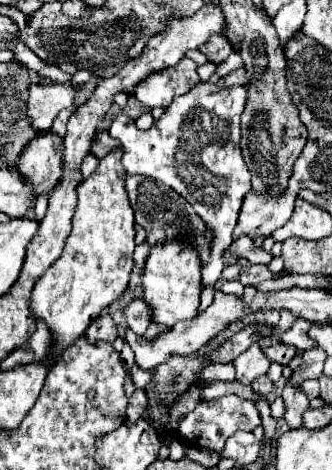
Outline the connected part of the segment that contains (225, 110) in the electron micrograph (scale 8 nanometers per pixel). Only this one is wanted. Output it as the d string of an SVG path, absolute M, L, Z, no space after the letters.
M200 83L186 95L176 97L150 129L138 129L134 119L118 113L110 133L122 143L122 165L128 175L144 175L162 181L182 195L212 231L212 257L201 270L202 289L220 279L222 251L232 243L244 195L252 189L252 173L242 157L240 117L248 101L244 85L224 87L216 83Z

